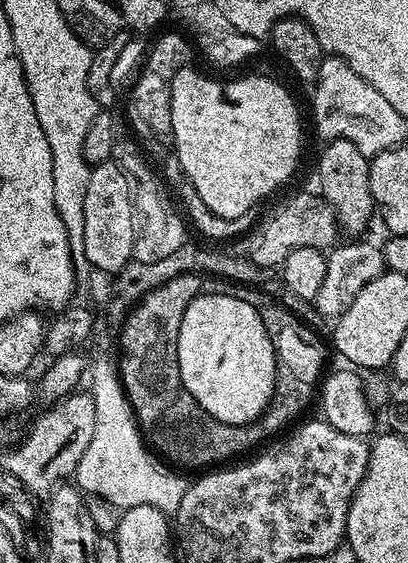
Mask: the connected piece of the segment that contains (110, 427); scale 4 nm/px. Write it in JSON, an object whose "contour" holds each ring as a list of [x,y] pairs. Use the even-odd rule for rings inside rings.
{"contour":[[[101,341],[94,347],[93,361],[91,357],[87,365],[87,392],[95,399],[95,435],[91,435],[91,443],[77,464],[76,488],[82,494],[103,498],[118,511],[146,505],[166,515],[176,514],[185,494],[186,478],[181,478],[181,473],[166,464],[160,456],[149,449],[150,454],[145,450],[147,441],[141,438],[142,430],[125,394],[112,344],[109,346]]]}

